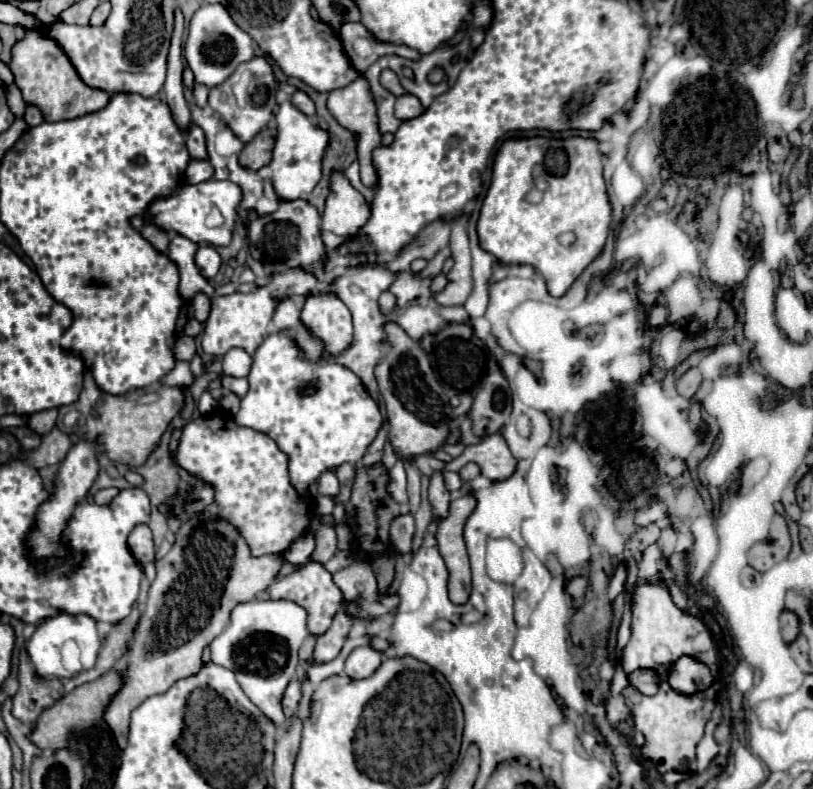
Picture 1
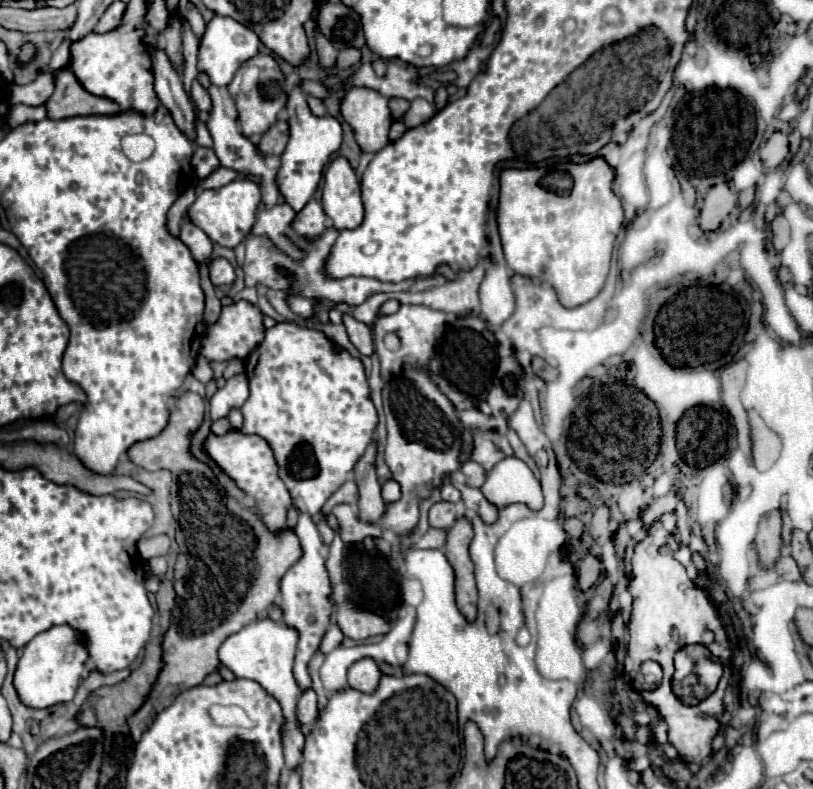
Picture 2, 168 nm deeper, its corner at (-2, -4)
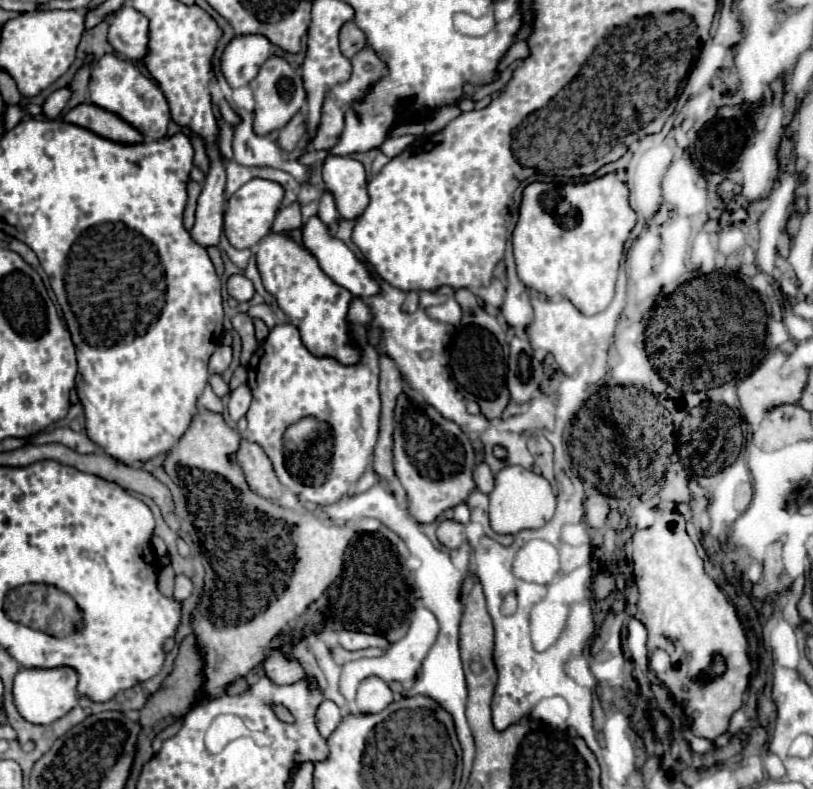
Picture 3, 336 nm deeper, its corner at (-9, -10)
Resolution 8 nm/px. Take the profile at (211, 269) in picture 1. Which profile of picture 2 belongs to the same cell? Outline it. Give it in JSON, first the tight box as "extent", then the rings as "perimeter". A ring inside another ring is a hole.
{"extent":[209,258,235,286],"perimeter":[[[215,258],[209,262],[209,278],[215,286],[221,284],[231,284],[235,280],[235,272],[233,266],[225,260],[225,258]]]}

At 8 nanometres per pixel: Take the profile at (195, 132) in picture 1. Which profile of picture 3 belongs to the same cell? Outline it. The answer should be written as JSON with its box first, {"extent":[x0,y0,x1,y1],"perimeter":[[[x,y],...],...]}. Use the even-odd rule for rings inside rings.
{"extent":[108,4,148,62],"perimeter":[[[124,4],[110,18],[108,42],[122,56],[142,62],[148,52],[148,18],[134,10],[134,6]]]}

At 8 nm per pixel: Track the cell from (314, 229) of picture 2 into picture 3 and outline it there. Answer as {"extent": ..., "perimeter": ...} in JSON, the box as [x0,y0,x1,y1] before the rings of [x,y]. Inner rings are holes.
{"extent":[318,190,338,224],"perimeter":[[[326,190],[320,198],[320,208],[318,208],[318,216],[324,220],[324,224],[330,224],[332,220],[338,218],[338,212],[336,212],[336,204],[334,204],[334,196]]]}

